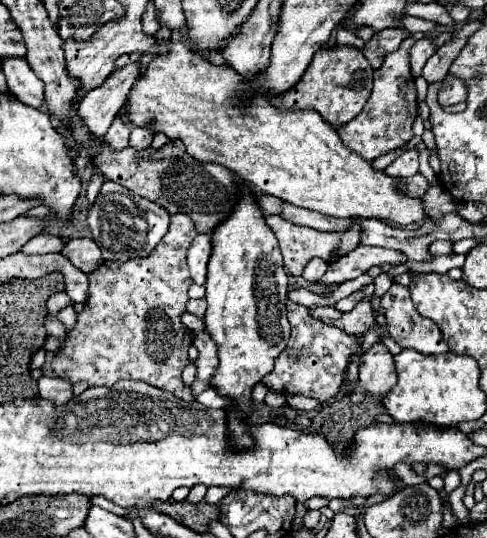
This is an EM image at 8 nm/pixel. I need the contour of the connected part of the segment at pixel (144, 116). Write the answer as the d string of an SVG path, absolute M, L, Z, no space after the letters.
M169 41L169 53L165 57L151 59L151 63L143 69L143 75L133 85L127 103L127 119L135 125L145 125L153 119L153 131L163 131L169 139L181 139L193 159L219 163L237 173L243 181L255 185L259 191L289 201L297 207L333 217L375 217L403 227L427 217L421 197L411 197L407 191L401 191L401 179L389 177L385 171L377 171L373 163L345 149L335 127L317 111L281 111L261 95L241 107L233 95L243 87L245 79L231 67L211 65L199 53L189 51L183 43Z

